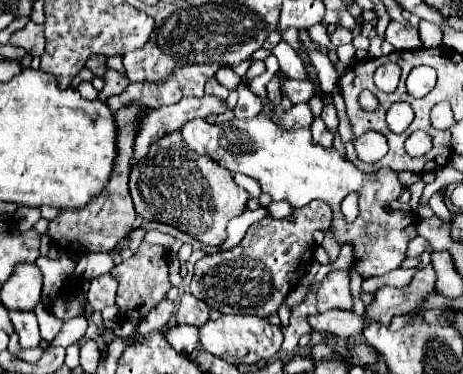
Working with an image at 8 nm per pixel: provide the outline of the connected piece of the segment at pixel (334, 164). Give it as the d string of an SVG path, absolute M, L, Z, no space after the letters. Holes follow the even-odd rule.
M274 55L268 56L264 60L266 71L259 76L261 83L255 83L255 78L252 78L249 82L248 88L258 97L262 99L263 108L259 113L259 116L251 118L251 120L239 120L239 118L233 118L233 120L225 120L221 124L209 124L207 120L203 118L195 118L191 122L185 122L181 126L181 136L185 140L185 144L197 152L197 154L203 154L203 156L209 156L213 160L217 160L221 166L225 166L229 172L241 172L241 174L247 174L251 178L255 178L259 184L261 184L261 190L265 194L269 194L273 200L287 200L291 206L295 208L301 208L305 204L309 204L311 200L319 198L319 200L325 200L331 204L333 208L333 232L337 236L337 240L343 244L343 242L349 242L353 246L353 256L355 256L355 266L359 270L359 274L366 279L370 277L377 277L384 275L395 268L401 266L401 262L405 260L405 250L407 250L407 242L411 238L417 236L415 232L415 226L419 222L419 218L415 216L405 216L401 212L395 212L391 208L391 202L399 198L403 186L399 184L397 180L397 174L395 172L377 172L377 174L367 174L363 170L359 170L355 164L351 164L349 160L341 158L337 150L327 150L323 146L317 146L311 142L311 132L307 128L303 130L283 130L275 124L269 122L269 118L263 114L267 114L274 105L267 97L266 85L273 78L275 73L279 70L278 60ZM349 192L359 192L359 208L361 208L361 214L357 216L357 220L353 224L347 224L341 210L339 210L339 204L341 200L349 194Z

